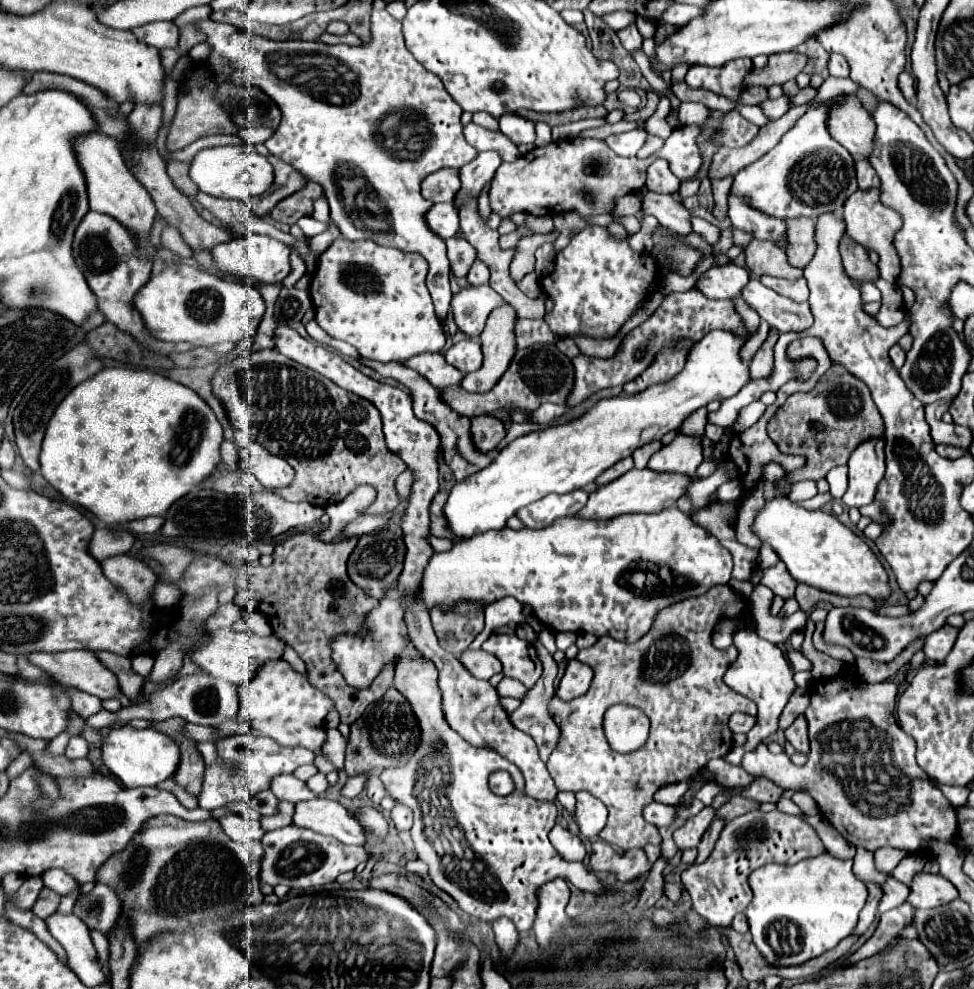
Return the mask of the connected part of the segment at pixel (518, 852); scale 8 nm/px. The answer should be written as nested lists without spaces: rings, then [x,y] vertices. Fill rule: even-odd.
[[[410,643],[396,657],[394,687],[406,697],[406,701],[414,711],[414,717],[420,727],[420,743],[404,767],[384,769],[380,773],[380,779],[384,783],[388,797],[392,797],[396,803],[402,803],[414,811],[412,839],[416,845],[416,855],[428,865],[432,881],[450,897],[454,897],[454,901],[464,913],[488,923],[492,923],[498,917],[508,917],[518,931],[528,931],[534,923],[536,891],[546,881],[564,877],[574,887],[588,893],[608,891],[606,887],[600,885],[598,879],[592,877],[592,873],[582,861],[564,861],[548,841],[548,833],[556,825],[556,805],[538,803],[536,799],[522,795],[524,777],[514,763],[510,763],[496,751],[470,745],[446,723],[444,711],[442,711],[442,695],[438,687],[438,671],[434,663],[430,663]],[[500,769],[508,771],[516,781],[514,795],[498,797],[488,789],[488,775]]]

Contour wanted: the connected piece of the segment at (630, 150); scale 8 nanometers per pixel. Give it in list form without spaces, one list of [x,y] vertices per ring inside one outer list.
[[[634,129],[622,135],[612,135],[606,139],[606,145],[616,151],[622,157],[634,157],[638,153],[638,149],[646,143],[648,133],[644,129]]]

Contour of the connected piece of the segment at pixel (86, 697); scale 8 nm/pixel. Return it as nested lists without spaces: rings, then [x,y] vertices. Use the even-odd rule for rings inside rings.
[[[66,687],[66,695],[70,695],[72,709],[84,719],[88,719],[90,715],[94,715],[102,709],[102,701],[90,693],[82,693],[82,691],[76,691],[74,687]]]

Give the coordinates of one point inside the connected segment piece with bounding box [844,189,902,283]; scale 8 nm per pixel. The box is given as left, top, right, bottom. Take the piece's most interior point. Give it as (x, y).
(869, 224)

